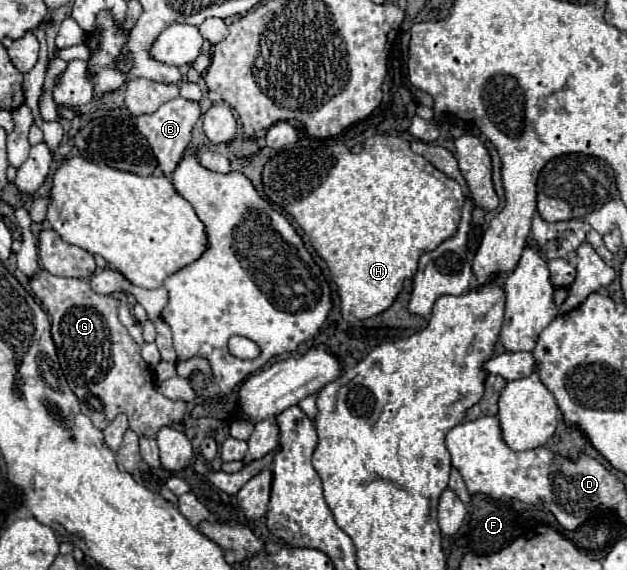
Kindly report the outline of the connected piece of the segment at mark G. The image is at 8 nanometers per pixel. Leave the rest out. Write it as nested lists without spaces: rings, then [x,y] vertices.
[[[42,270],[36,278],[32,278],[30,284],[32,284],[32,290],[36,292],[36,296],[46,306],[48,314],[52,316],[52,338],[58,348],[60,368],[62,368],[72,392],[80,400],[82,414],[88,416],[96,428],[104,430],[118,414],[126,414],[130,428],[134,432],[154,438],[162,426],[182,422],[186,404],[174,402],[156,392],[152,370],[144,362],[144,358],[140,354],[140,346],[134,342],[134,338],[128,334],[128,330],[118,320],[118,300],[116,298],[92,292],[90,284],[86,280],[54,276],[54,274],[48,274],[46,270]]]

